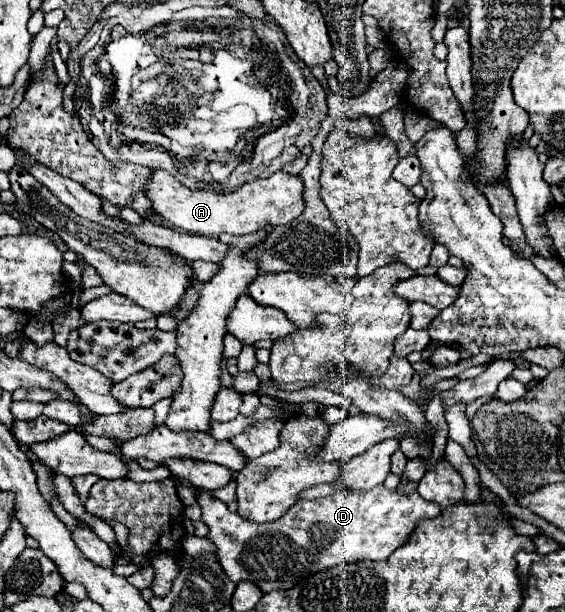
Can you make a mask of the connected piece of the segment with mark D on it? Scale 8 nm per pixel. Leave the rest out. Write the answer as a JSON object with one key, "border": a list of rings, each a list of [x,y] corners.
{"border":[[[377,485],[375,489],[363,491],[363,493],[351,493],[351,491],[339,491],[331,497],[325,499],[315,499],[315,501],[307,501],[307,499],[299,499],[281,519],[273,521],[273,523],[253,523],[253,521],[245,521],[241,515],[231,513],[227,509],[227,505],[219,499],[215,499],[209,491],[199,491],[199,507],[203,509],[203,523],[209,527],[209,535],[207,539],[215,545],[215,557],[219,561],[219,565],[223,567],[223,571],[227,573],[227,577],[233,583],[239,583],[243,579],[253,581],[255,585],[259,585],[259,589],[263,593],[275,591],[275,589],[291,589],[299,579],[335,567],[339,563],[355,563],[361,559],[371,559],[371,561],[379,561],[389,557],[397,547],[401,547],[407,537],[411,535],[411,531],[417,527],[419,521],[423,519],[433,519],[439,517],[441,507],[435,503],[427,503],[423,501],[423,497],[419,497],[417,491],[413,493],[399,493],[399,491],[391,491],[385,489],[383,485]]]}

